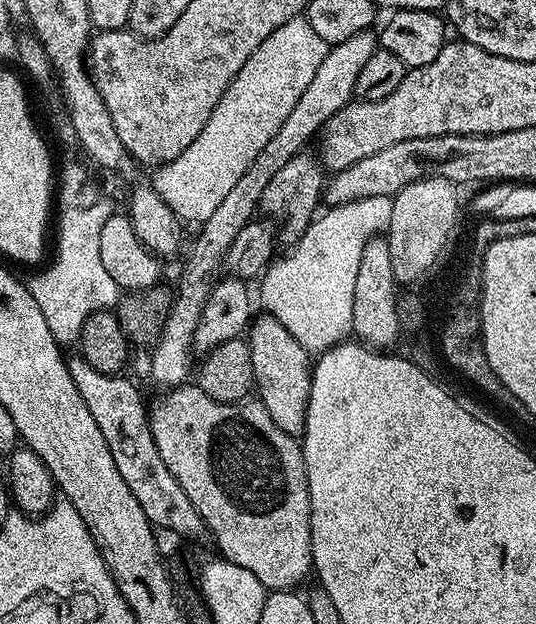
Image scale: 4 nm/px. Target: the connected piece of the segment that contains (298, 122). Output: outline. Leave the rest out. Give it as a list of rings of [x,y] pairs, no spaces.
[[[373,29],[361,30],[360,32],[356,32],[356,36],[348,36],[348,40],[344,40],[343,42],[333,43],[327,49],[326,53],[322,55],[322,59],[320,60],[320,68],[316,68],[316,76],[312,76],[312,80],[308,83],[308,88],[304,88],[304,92],[300,95],[300,100],[296,100],[296,108],[292,108],[292,113],[289,114],[288,120],[284,120],[284,124],[280,124],[280,132],[276,132],[276,136],[272,136],[272,140],[268,140],[268,144],[264,144],[264,148],[260,148],[260,156],[256,156],[256,160],[252,160],[252,164],[248,168],[248,172],[244,172],[244,176],[240,176],[240,181],[236,183],[236,185],[229,190],[228,196],[224,196],[224,200],[220,200],[220,204],[216,207],[216,212],[212,212],[211,216],[209,216],[208,220],[204,223],[201,223],[201,230],[192,246],[192,250],[190,252],[190,256],[188,258],[188,262],[185,264],[182,270],[182,276],[180,278],[180,284],[178,286],[178,294],[177,292],[173,295],[171,299],[170,309],[168,309],[168,313],[166,315],[166,319],[164,321],[164,325],[162,326],[162,330],[160,332],[160,337],[156,340],[153,345],[152,350],[154,350],[152,354],[152,360],[150,362],[150,372],[152,374],[152,378],[154,381],[159,382],[160,385],[164,386],[163,388],[173,388],[180,385],[183,385],[189,378],[187,378],[189,372],[191,375],[192,366],[190,370],[190,364],[192,362],[192,356],[194,357],[194,336],[196,325],[199,323],[200,316],[203,314],[204,304],[207,302],[207,297],[210,294],[210,287],[213,286],[215,276],[217,275],[216,270],[222,270],[224,263],[226,261],[226,254],[232,248],[232,240],[236,240],[236,236],[240,236],[240,228],[244,228],[248,225],[249,222],[255,221],[256,215],[260,210],[260,203],[262,197],[264,196],[264,188],[272,181],[272,176],[276,176],[276,172],[280,172],[280,168],[284,168],[284,164],[288,164],[288,160],[292,160],[292,156],[296,156],[297,154],[303,153],[307,149],[306,146],[315,141],[316,135],[321,131],[322,127],[326,125],[328,120],[332,120],[332,116],[336,116],[336,112],[340,112],[340,108],[344,108],[347,104],[354,98],[354,89],[356,88],[356,79],[360,77],[361,70],[364,69],[364,64],[369,60],[372,56],[372,52],[376,49],[379,49],[380,46],[380,38],[377,33]]]

